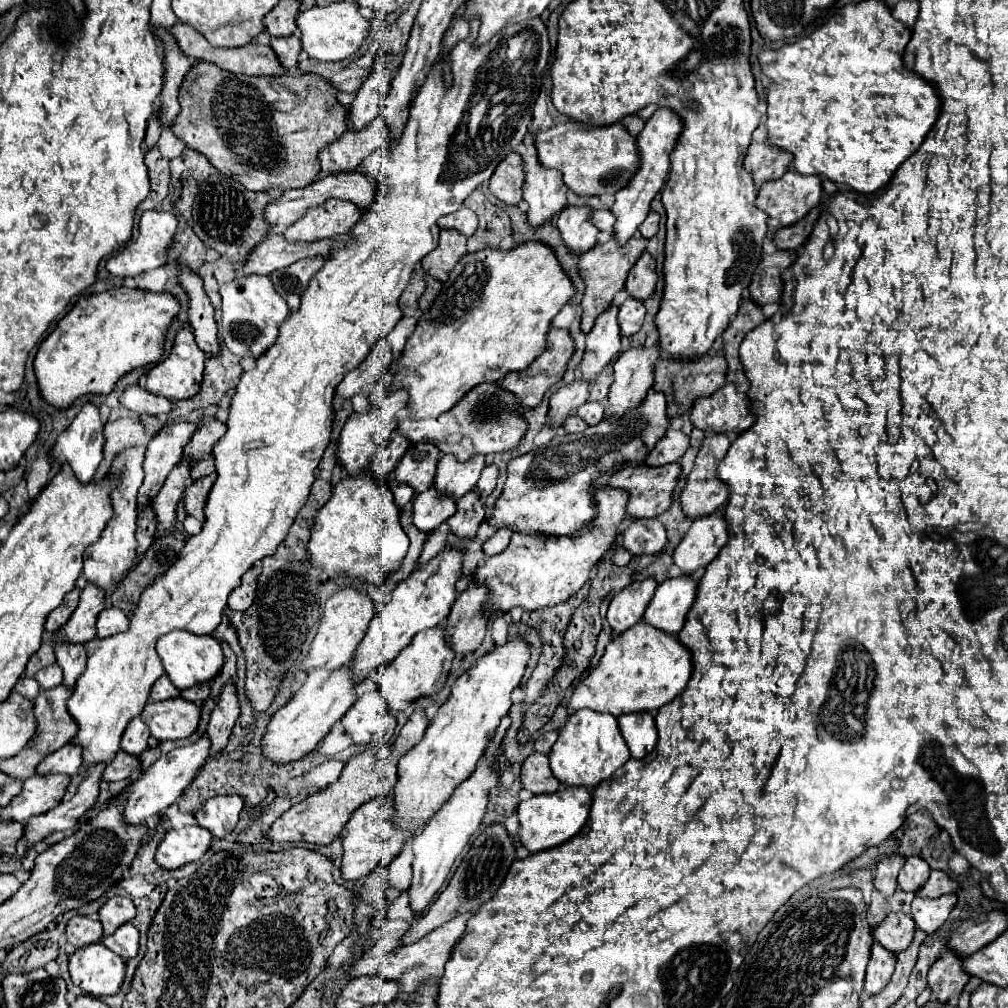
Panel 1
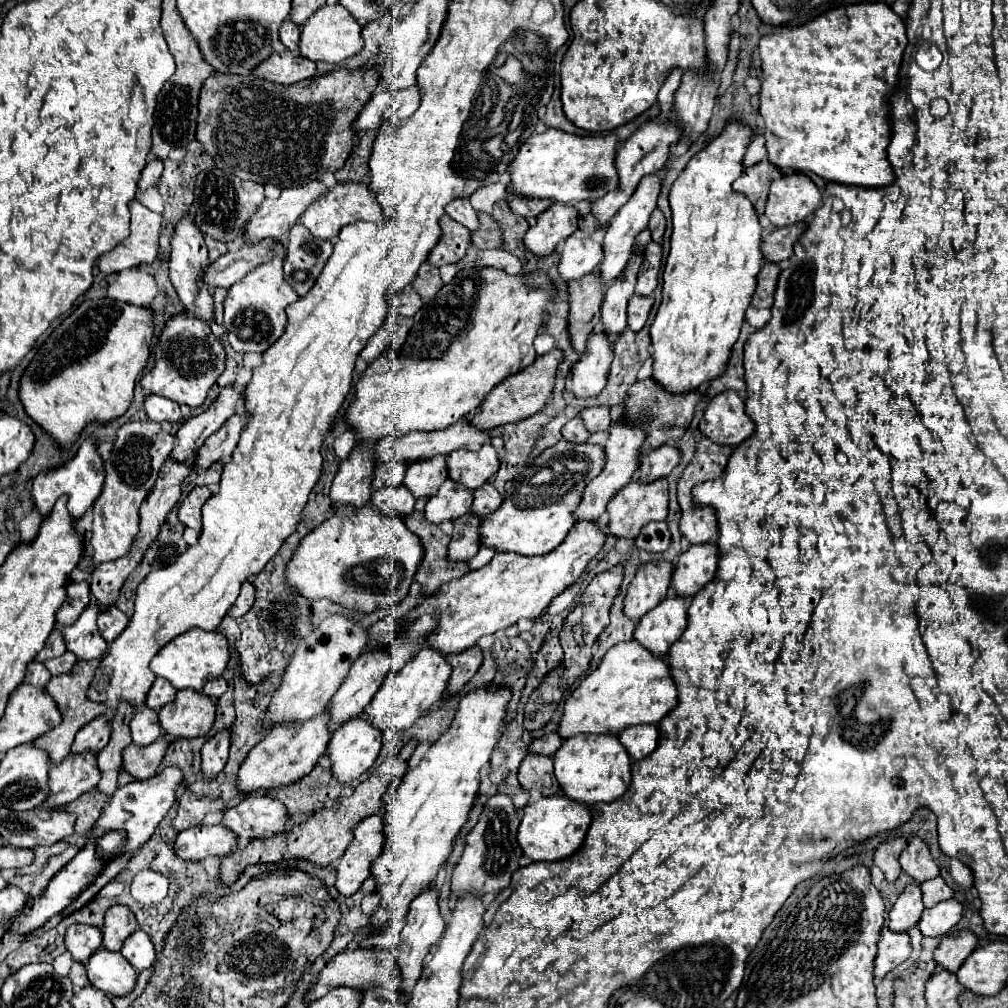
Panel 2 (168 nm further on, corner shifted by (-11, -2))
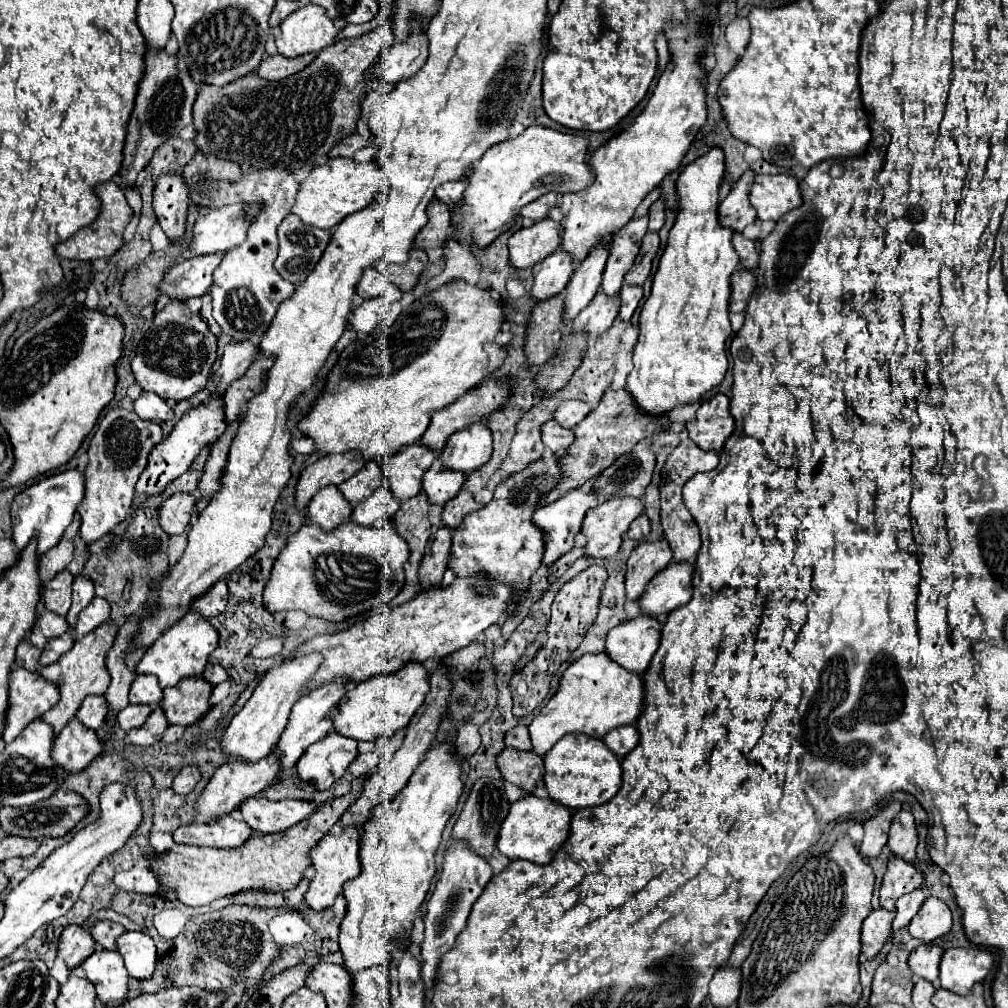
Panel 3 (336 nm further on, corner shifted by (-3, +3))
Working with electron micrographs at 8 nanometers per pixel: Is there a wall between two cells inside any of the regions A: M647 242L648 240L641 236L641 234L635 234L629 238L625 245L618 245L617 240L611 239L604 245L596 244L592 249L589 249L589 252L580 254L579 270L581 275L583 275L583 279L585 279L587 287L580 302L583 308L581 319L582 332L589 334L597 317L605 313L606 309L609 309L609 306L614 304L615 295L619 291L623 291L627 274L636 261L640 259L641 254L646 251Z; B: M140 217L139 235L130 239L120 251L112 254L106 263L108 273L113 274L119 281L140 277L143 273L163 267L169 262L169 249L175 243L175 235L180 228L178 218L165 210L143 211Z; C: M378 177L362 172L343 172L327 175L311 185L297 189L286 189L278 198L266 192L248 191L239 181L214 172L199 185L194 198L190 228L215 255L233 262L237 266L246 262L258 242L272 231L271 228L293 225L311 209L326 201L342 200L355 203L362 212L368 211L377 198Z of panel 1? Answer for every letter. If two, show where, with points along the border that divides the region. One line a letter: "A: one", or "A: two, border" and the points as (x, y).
A: one
B: one
C: two, border (278, 198), (271, 201), (264, 209), (264, 218), (270, 228)

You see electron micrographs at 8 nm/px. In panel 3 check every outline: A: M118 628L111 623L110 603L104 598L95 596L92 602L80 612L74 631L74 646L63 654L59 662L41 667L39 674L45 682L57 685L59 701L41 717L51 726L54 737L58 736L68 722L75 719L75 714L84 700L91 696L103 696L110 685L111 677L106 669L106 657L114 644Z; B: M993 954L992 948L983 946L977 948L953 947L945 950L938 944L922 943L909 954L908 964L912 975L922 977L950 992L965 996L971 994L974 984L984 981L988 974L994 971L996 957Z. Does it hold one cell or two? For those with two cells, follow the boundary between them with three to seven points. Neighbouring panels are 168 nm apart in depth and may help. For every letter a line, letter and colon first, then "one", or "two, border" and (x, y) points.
A: two, border (110, 622), (103, 623), (89, 633), (75, 639)
B: two, border (945, 950), (939, 961), (938, 983)

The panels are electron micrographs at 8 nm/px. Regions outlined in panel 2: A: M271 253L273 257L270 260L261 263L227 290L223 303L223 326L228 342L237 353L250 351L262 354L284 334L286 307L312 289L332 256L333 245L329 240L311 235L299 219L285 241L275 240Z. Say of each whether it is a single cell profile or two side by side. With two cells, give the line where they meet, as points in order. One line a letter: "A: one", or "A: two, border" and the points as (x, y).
A: two, border (285, 241), (283, 244), (286, 248), (286, 256), (283, 261), (282, 276), (299, 296)

